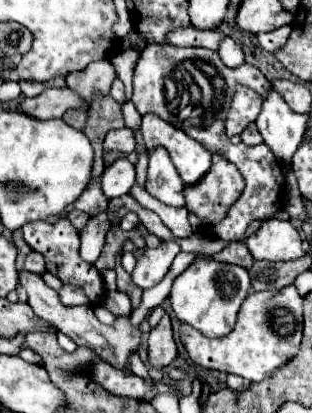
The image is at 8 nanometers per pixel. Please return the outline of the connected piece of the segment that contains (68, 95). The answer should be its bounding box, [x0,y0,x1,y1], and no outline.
[21,88,81,120]

